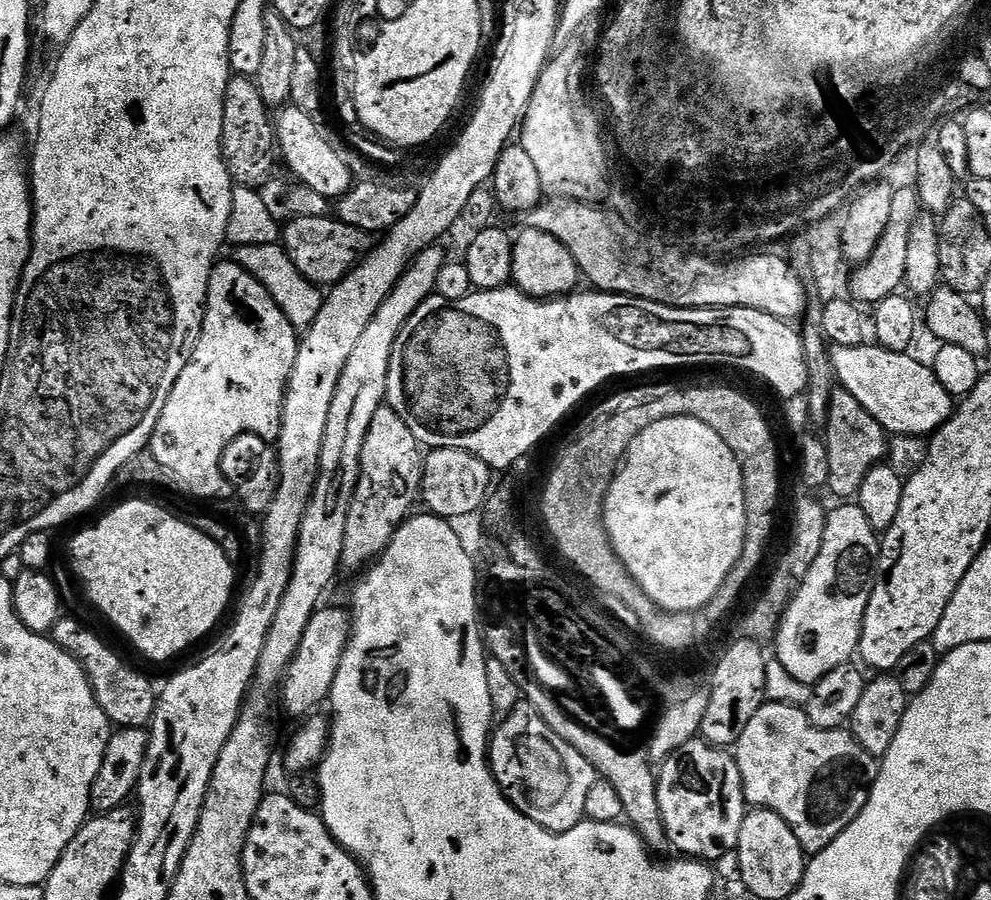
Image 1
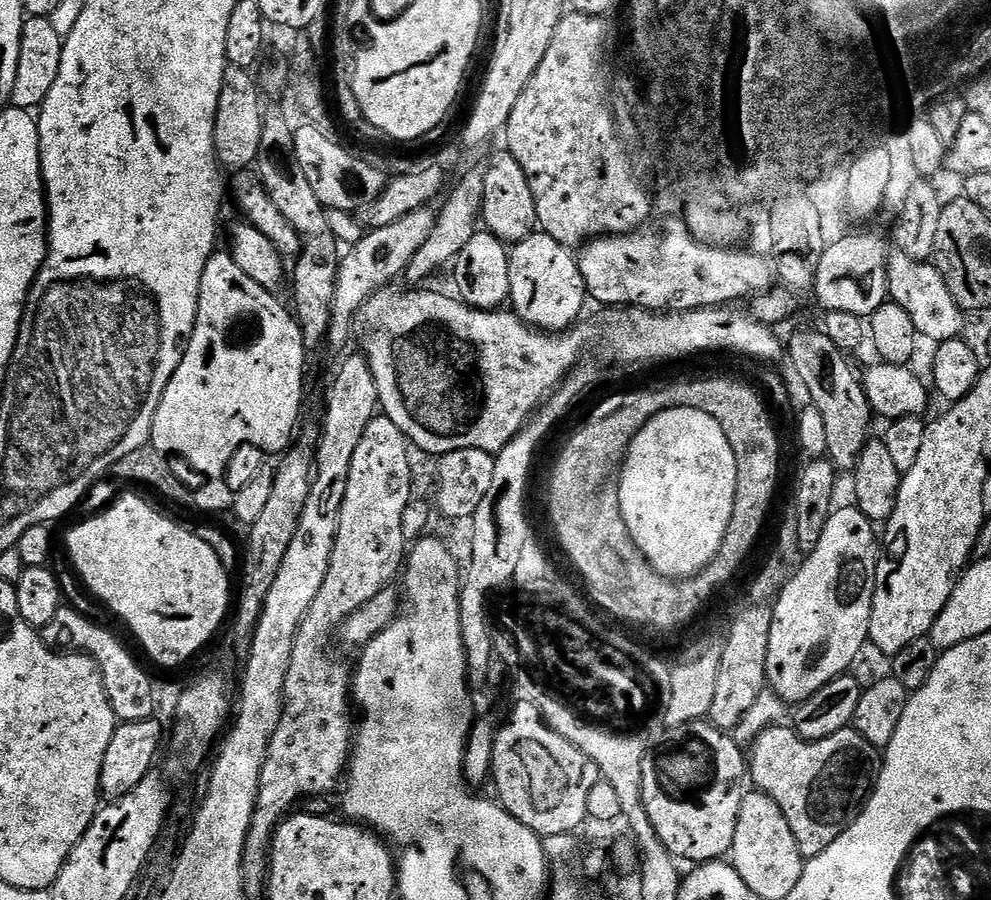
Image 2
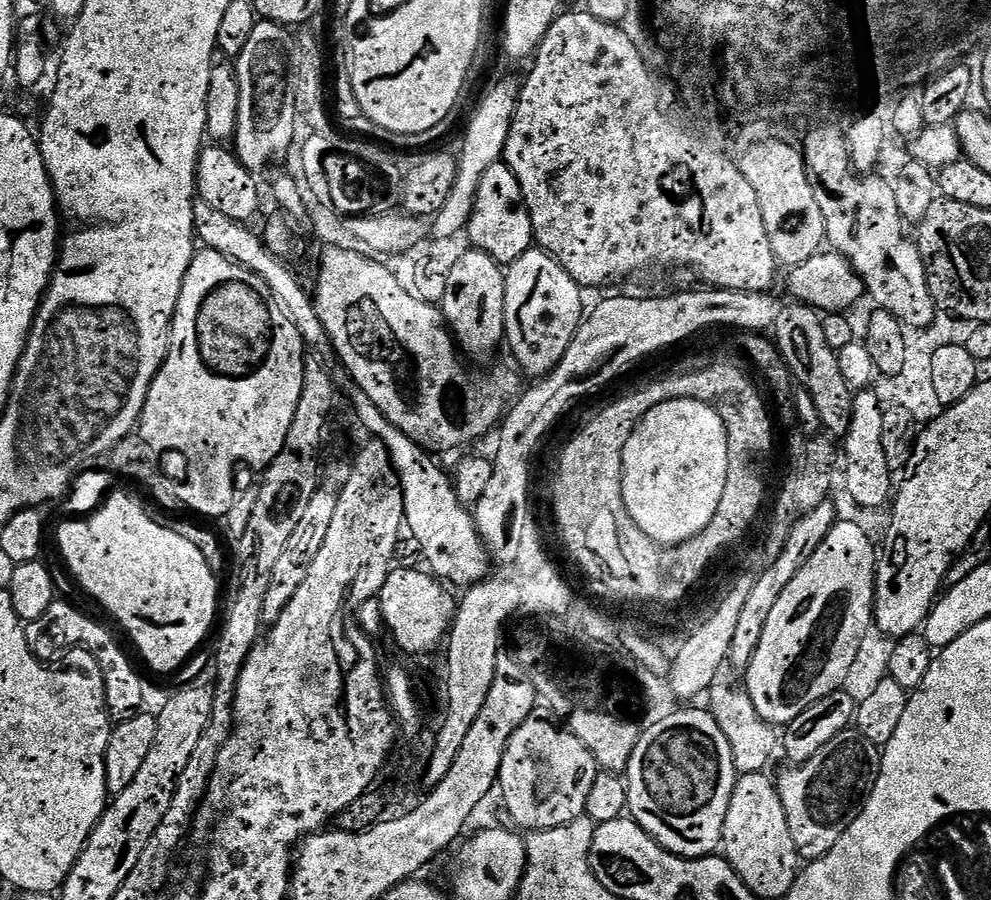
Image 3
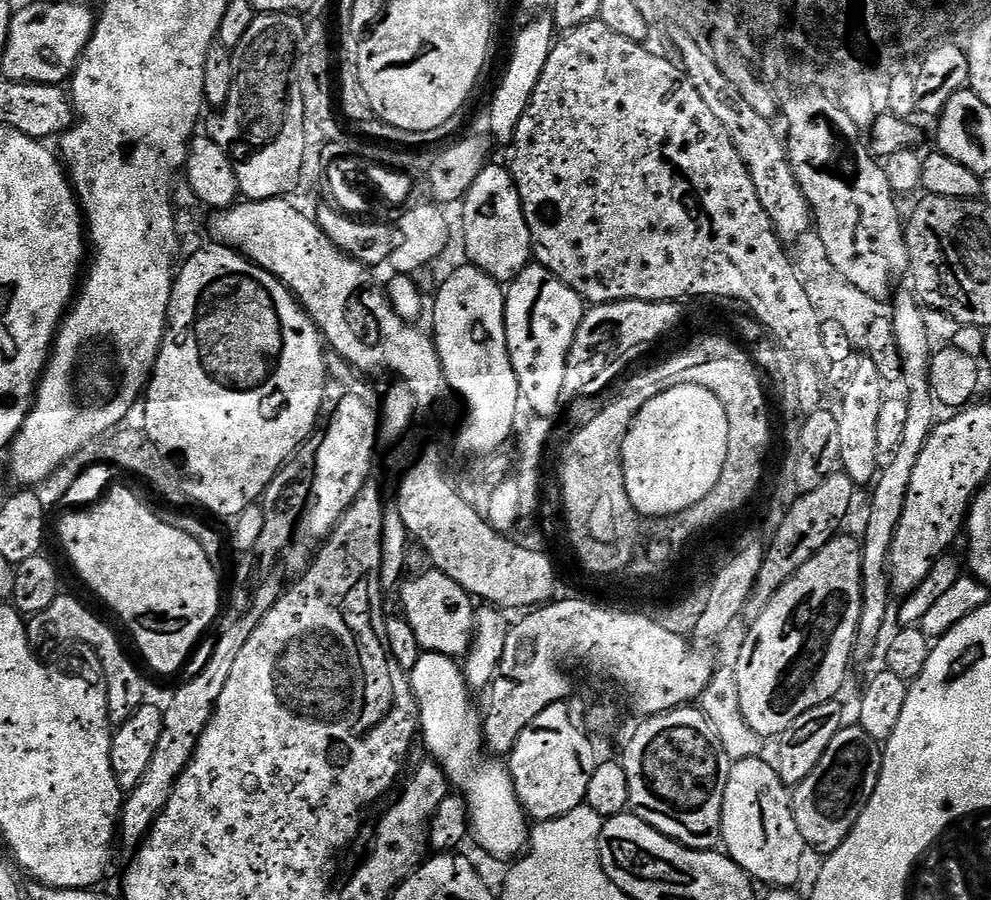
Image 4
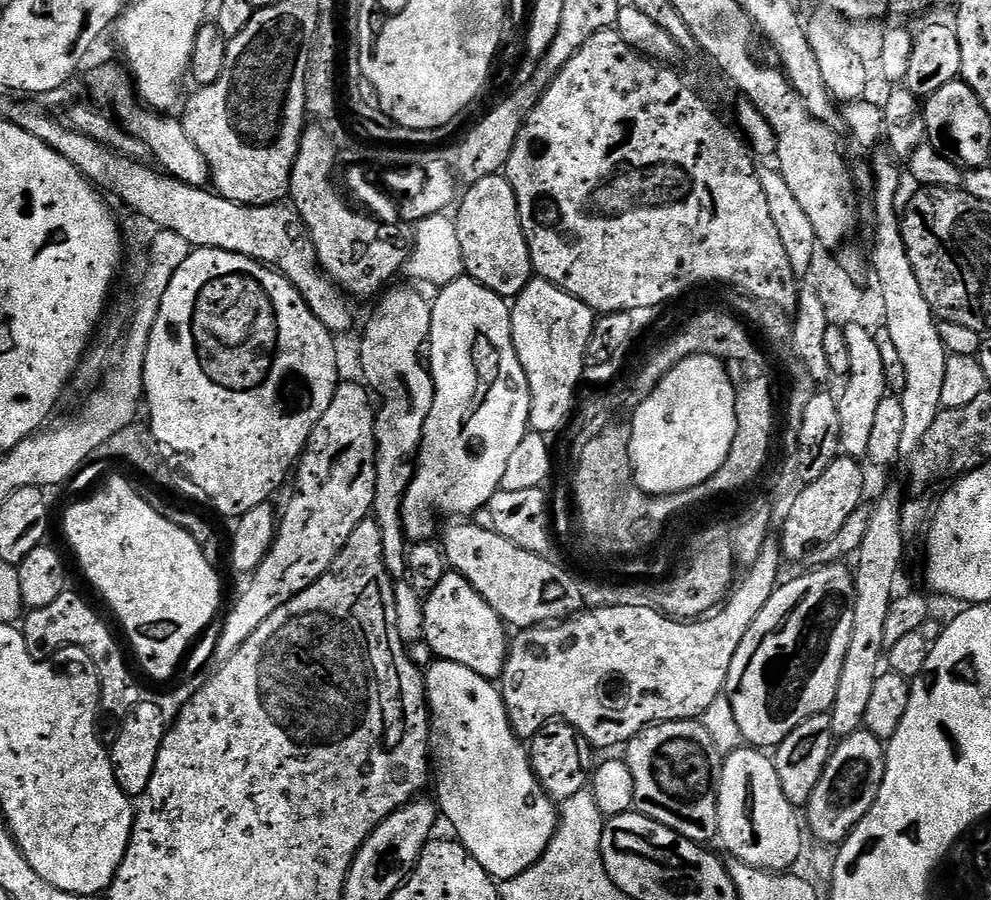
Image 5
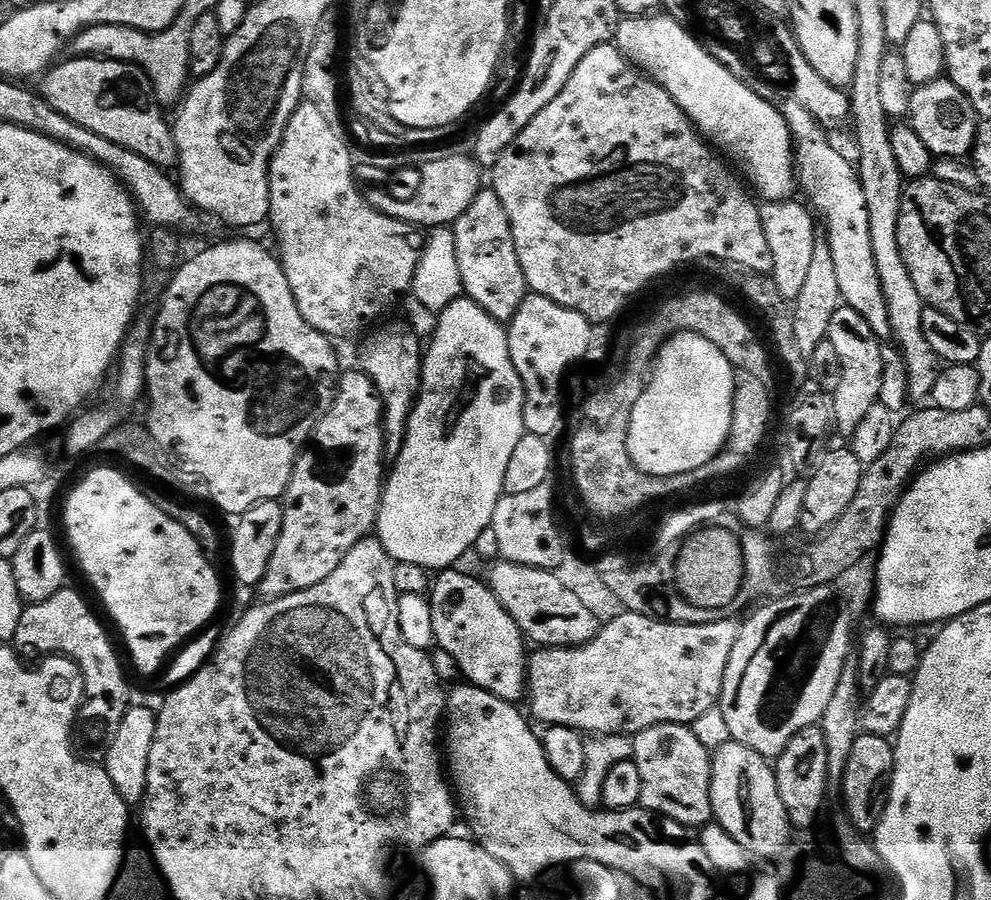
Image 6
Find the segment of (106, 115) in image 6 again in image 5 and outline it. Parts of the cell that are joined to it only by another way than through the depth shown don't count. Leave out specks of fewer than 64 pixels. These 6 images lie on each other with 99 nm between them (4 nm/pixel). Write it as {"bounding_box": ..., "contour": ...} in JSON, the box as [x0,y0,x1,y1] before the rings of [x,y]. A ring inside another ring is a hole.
{"bounding_box":[93,64,210,188],"contour":[[[104,64],[101,68],[93,70],[93,98],[100,104],[109,104],[116,111],[112,112],[123,129],[134,138],[141,139],[142,142],[146,142],[147,146],[150,146],[150,150],[155,156],[155,163],[167,175],[195,188],[208,188],[210,184],[208,164],[202,158],[198,146],[194,146],[190,134],[186,134],[183,119],[176,117],[175,120],[172,114],[161,114],[141,103],[135,83],[130,79],[129,73],[123,67],[120,68],[115,68],[112,64]]]}

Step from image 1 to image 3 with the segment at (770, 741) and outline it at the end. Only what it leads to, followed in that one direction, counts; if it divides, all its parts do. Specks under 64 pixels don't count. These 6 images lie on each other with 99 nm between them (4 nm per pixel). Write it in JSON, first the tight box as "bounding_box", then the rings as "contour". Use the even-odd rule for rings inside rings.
{"bounding_box":[778,726,881,861],"contour":[[[849,726],[845,732],[840,732],[834,738],[830,738],[830,742],[826,742],[826,746],[822,746],[822,750],[814,754],[814,758],[802,764],[788,766],[788,769],[778,776],[780,797],[786,810],[790,834],[794,838],[794,846],[800,853],[801,861],[821,860],[839,842],[842,834],[846,834],[846,830],[864,809],[864,802],[872,793],[872,788],[880,776],[881,755],[878,745],[857,732],[855,727]]]}

